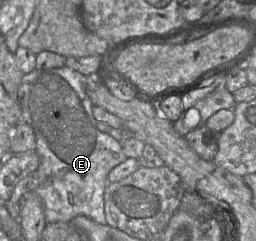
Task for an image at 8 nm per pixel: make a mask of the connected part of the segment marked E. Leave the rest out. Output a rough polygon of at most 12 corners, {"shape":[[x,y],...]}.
{"shape":[[22,77],[21,121],[47,223],[107,224],[108,173],[128,157],[99,131],[88,77]]}

